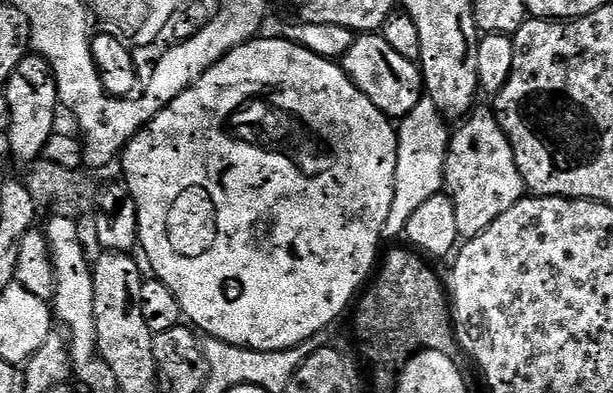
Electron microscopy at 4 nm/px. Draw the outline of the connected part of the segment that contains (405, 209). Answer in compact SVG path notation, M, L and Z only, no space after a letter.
M422 97L419 105L415 105L415 109L411 109L411 113L407 113L407 117L400 120L397 127L397 168L395 169L395 201L391 201L391 213L387 217L387 225L385 226L384 238L401 239L405 233L407 221L411 221L411 213L415 213L415 209L419 209L419 205L423 205L423 201L427 201L431 197L442 194L445 186L445 158L449 152L449 136L450 128L447 126L447 120L442 115L441 110L435 105L435 101L428 97Z

